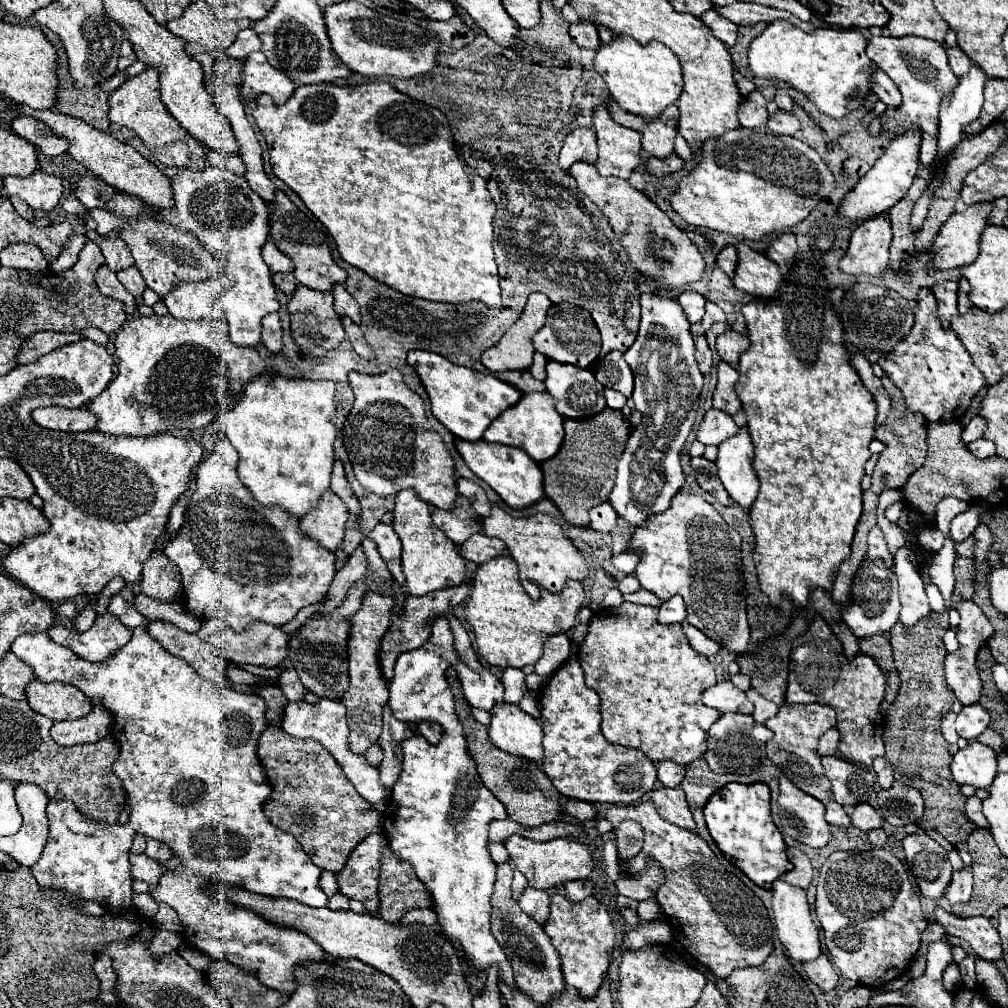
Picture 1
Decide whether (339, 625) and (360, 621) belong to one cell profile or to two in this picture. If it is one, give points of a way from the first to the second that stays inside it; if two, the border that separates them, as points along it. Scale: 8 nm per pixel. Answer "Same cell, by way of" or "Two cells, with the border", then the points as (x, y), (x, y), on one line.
Two cells, with the border (342, 701), (345, 692), (347, 692), (350, 686), (347, 650), (350, 630), (349, 620), (361, 607), (363, 596), (368, 591)

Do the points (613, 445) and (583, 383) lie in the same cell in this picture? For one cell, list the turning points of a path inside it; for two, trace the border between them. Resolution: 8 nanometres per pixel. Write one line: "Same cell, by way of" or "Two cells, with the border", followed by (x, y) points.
Two cells, with the border (564, 419), (578, 420), (581, 418), (589, 418), (589, 416), (595, 416), (595, 414), (599, 414), (599, 412), (602, 412), (606, 407)

